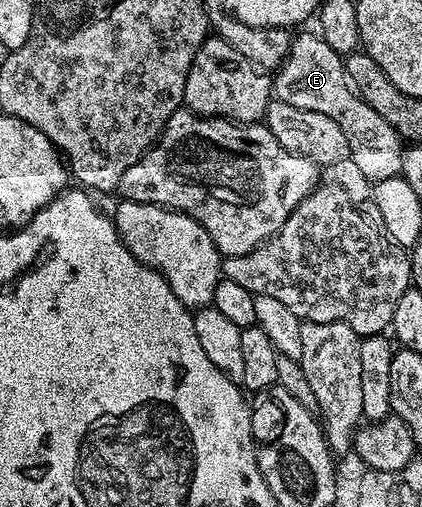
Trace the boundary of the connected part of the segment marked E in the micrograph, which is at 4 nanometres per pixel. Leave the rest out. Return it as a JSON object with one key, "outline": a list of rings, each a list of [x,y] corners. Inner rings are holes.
{"outline":[[[317,31],[302,32],[293,37],[290,52],[286,61],[273,73],[272,96],[280,102],[288,102],[288,106],[300,106],[304,110],[316,110],[320,114],[328,114],[340,130],[344,130],[344,138],[348,138],[350,159],[360,166],[360,174],[364,174],[371,182],[387,180],[399,175],[402,171],[402,154],[404,141],[398,131],[368,102],[358,97],[357,92],[346,81],[346,66],[343,57],[339,56],[332,46],[323,44]]]}

